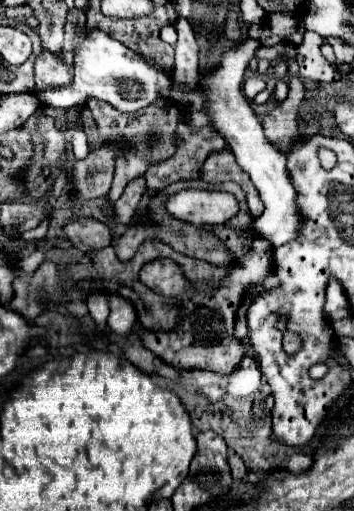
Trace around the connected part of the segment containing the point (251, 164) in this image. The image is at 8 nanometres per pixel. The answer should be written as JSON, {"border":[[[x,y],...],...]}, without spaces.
{"border":[[[247,38],[237,50],[227,52],[223,56],[221,66],[215,72],[205,74],[199,80],[205,94],[195,96],[195,110],[205,108],[211,114],[215,130],[231,144],[231,150],[233,150],[233,154],[237,158],[237,164],[251,176],[251,182],[259,190],[261,202],[265,204],[263,214],[253,220],[253,230],[261,238],[267,238],[267,242],[273,248],[279,248],[279,246],[299,238],[301,228],[303,228],[303,216],[301,216],[301,210],[299,210],[299,204],[297,204],[297,190],[295,190],[295,186],[293,186],[293,182],[289,178],[289,172],[287,172],[285,154],[279,152],[265,138],[261,120],[255,116],[255,112],[251,110],[247,98],[241,92],[243,74],[245,74],[245,68],[249,64],[249,60],[255,54],[255,50],[257,50],[257,42]]]}

